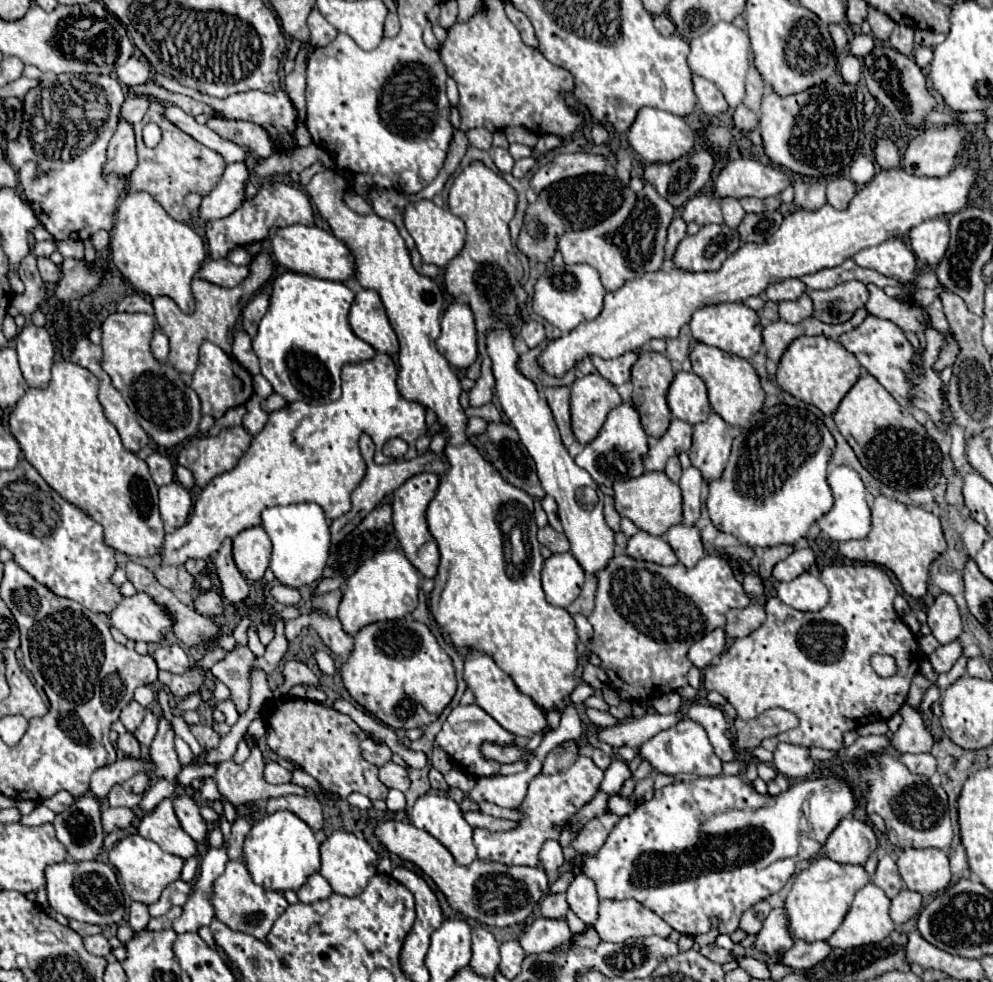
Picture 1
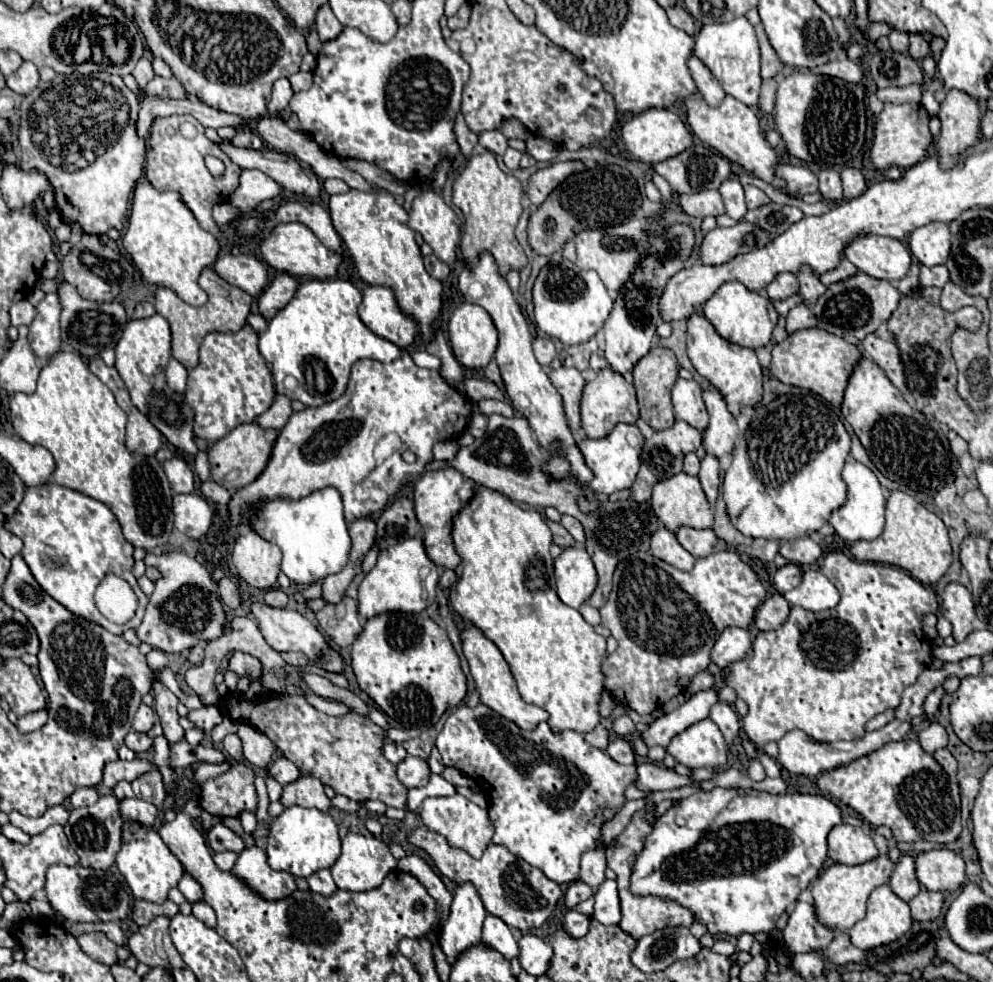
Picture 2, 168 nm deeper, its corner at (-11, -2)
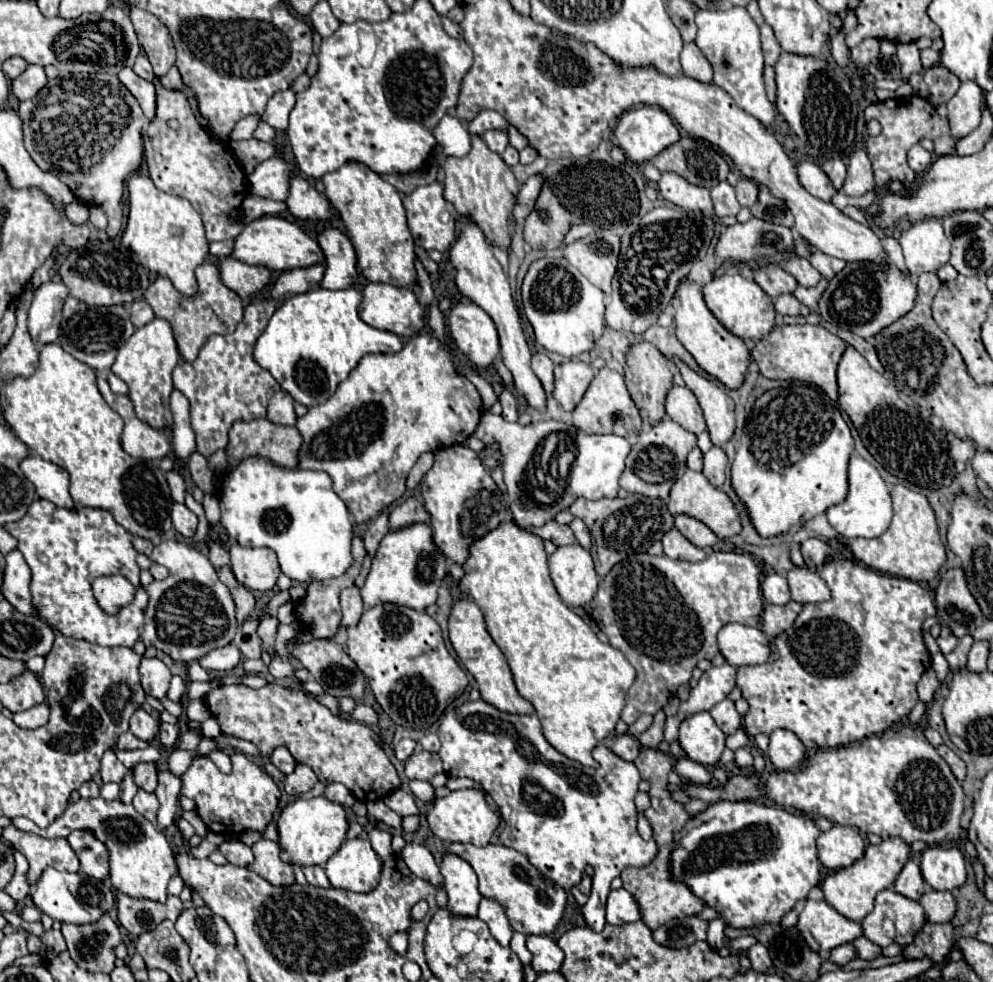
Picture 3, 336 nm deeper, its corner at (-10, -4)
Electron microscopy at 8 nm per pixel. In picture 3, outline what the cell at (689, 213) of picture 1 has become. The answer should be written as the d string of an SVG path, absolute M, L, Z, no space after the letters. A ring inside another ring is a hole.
M664 172L658 182L658 188L660 188L660 194L664 200L680 206L682 210L700 210L700 212L708 212L708 214L714 212L710 192L702 186L688 184L678 174Z

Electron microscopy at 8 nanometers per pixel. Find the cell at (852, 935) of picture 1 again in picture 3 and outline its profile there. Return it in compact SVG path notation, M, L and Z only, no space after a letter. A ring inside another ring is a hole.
M892 888L878 892L874 910L860 922L862 934L880 948L892 942L906 946L924 924L922 906Z

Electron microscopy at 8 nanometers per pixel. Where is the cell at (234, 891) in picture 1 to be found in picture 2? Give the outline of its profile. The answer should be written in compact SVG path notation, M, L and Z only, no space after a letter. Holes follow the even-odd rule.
M259 846L245 848L239 854L231 872L243 878L253 890L257 890L267 900L285 898L297 888L295 878L291 874L271 870L271 866L267 864L267 852Z

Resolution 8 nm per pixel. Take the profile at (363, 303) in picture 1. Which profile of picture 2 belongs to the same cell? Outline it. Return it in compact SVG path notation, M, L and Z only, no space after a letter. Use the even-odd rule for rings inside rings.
M367 286L363 290L359 318L377 336L387 338L401 348L407 348L417 332L415 320L401 312L395 292L387 286Z

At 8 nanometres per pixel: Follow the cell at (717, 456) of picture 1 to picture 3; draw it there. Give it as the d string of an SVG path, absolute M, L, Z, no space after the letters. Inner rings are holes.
M676 360L678 370L686 382L686 386L694 392L704 412L704 420L710 432L710 440L714 446L722 448L734 434L734 402L732 398L712 380L692 372L686 364Z

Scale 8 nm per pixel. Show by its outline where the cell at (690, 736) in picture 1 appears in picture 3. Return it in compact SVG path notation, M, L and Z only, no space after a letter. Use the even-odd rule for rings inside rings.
M710 712L694 714L680 724L680 748L690 760L702 766L712 766L720 760L724 740L726 736L716 726Z

